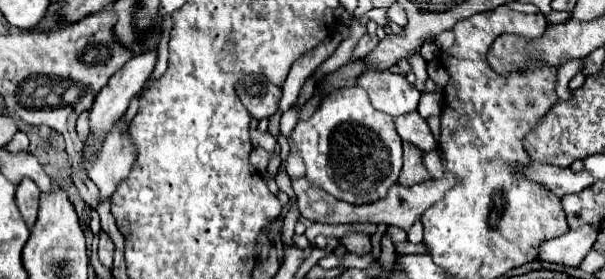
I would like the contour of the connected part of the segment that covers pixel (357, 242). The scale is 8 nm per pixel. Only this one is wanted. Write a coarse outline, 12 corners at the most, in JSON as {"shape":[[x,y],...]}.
{"shape":[[349,233],[341,239],[345,248],[359,256],[371,249],[371,237]]}

